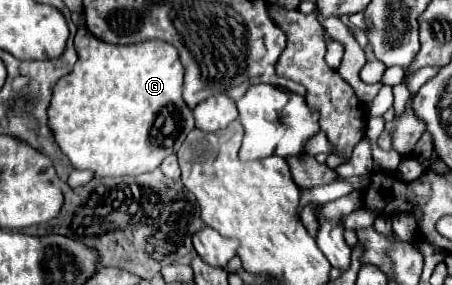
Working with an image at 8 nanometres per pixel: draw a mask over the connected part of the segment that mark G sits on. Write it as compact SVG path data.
M81 26L75 34L75 50L79 60L53 88L53 98L47 110L49 128L53 130L61 152L69 158L73 168L91 170L97 178L137 176L159 168L169 154L179 150L185 136L195 128L193 112L181 98L185 68L177 50L161 40L129 46L105 44L89 34L85 26Z

